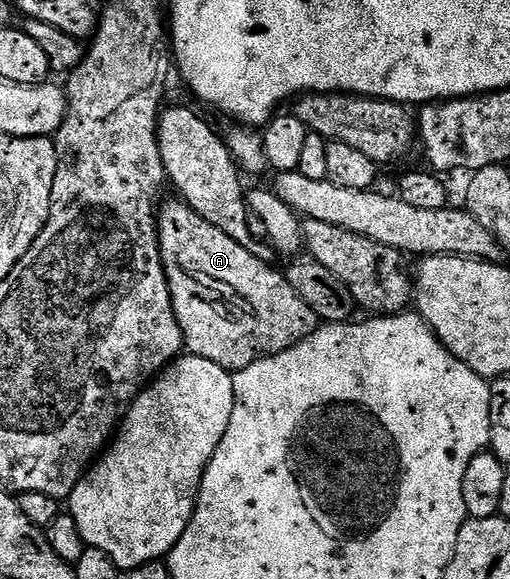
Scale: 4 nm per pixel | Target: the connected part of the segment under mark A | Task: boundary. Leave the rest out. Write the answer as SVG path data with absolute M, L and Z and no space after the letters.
M181 199L173 200L174 201L168 202L167 205L165 202L156 213L158 218L158 249L162 252L162 266L166 271L168 287L172 295L174 314L182 328L182 340L185 348L189 350L193 356L199 357L200 359L208 359L212 363L224 367L233 375L244 371L244 367L252 367L252 363L256 363L262 357L271 357L280 351L288 351L288 347L300 343L308 335L314 333L320 324L318 317L312 311L312 307L308 307L308 303L304 303L304 299L300 299L300 295L296 295L296 291L292 291L285 272L279 271L279 273L277 273L276 270L270 269L274 268L271 262L262 261L256 255L249 253L244 247L240 247L240 243L236 243L236 239L224 235L224 231L212 227L212 223L208 223L200 215L196 215L196 211L192 211L185 201Z

